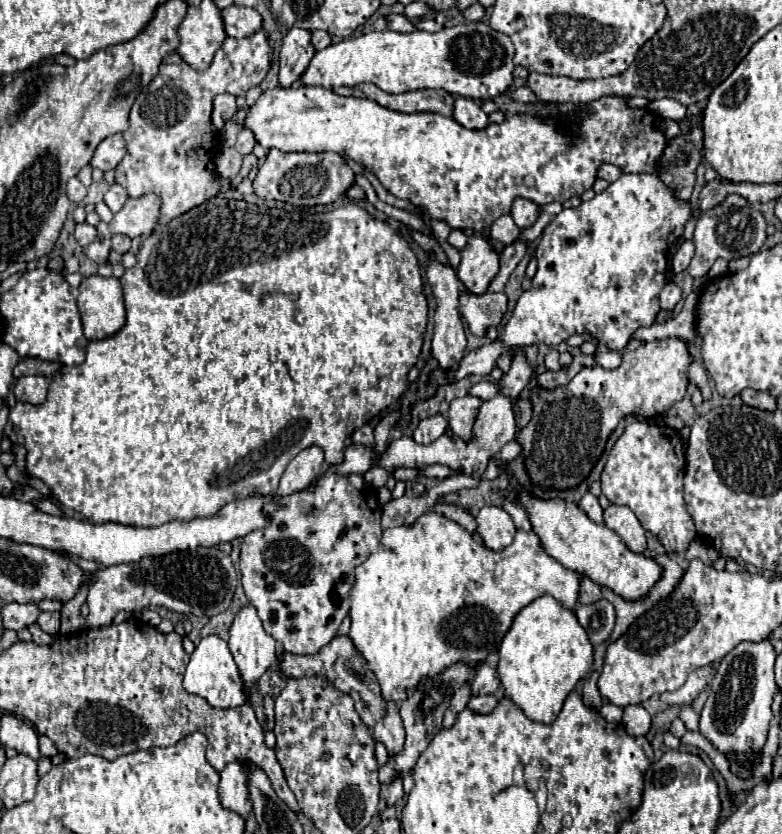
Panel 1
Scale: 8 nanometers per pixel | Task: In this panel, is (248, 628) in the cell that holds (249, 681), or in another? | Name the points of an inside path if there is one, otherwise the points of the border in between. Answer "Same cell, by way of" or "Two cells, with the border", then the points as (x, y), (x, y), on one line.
Same cell, by way of (251, 655)

